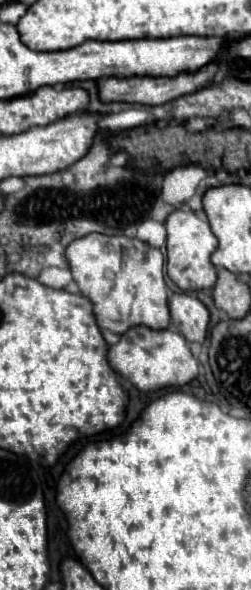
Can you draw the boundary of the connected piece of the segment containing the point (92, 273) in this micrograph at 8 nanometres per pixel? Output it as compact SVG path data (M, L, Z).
M91 234L69 244L67 260L81 294L93 302L99 328L125 334L135 326L165 330L171 324L169 294L163 276L165 258L159 248L147 246L139 238Z

